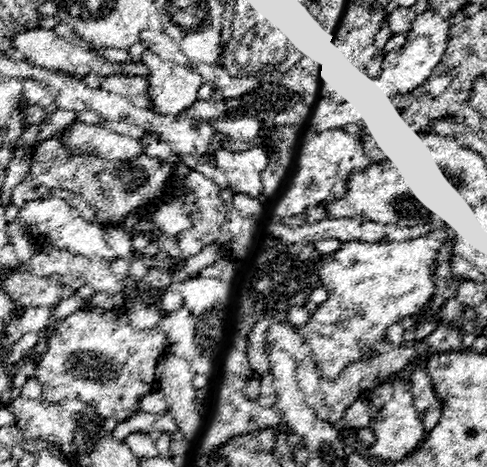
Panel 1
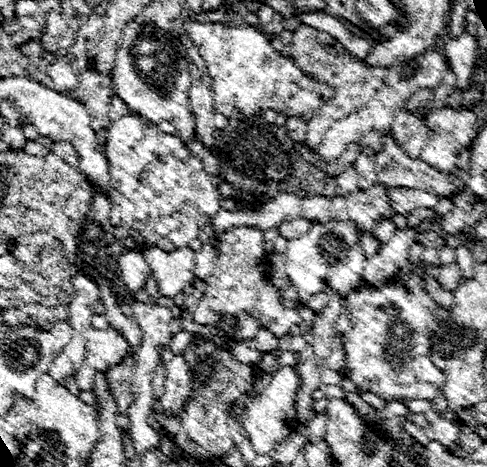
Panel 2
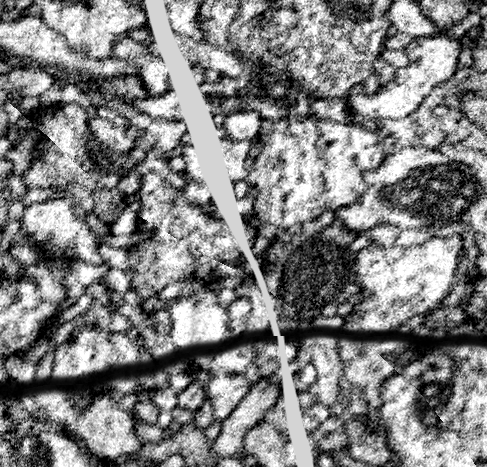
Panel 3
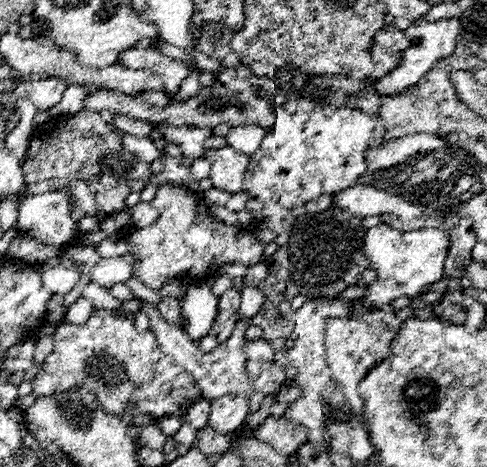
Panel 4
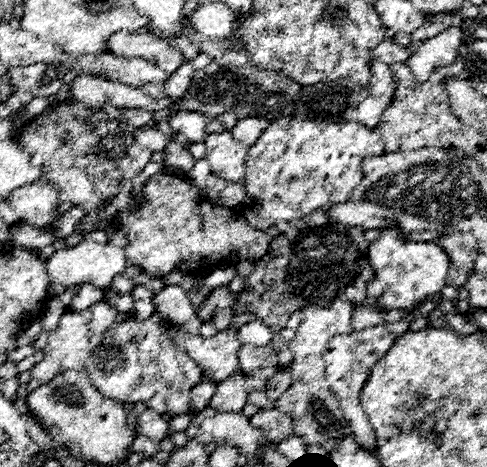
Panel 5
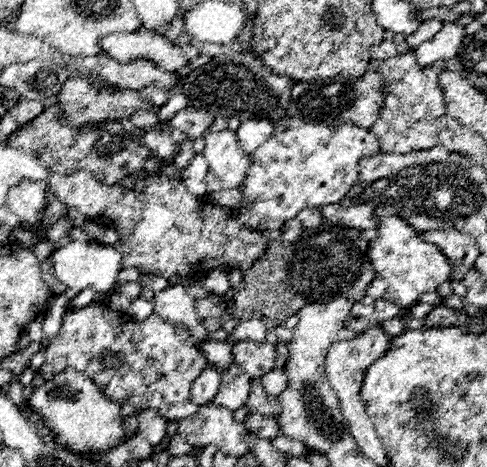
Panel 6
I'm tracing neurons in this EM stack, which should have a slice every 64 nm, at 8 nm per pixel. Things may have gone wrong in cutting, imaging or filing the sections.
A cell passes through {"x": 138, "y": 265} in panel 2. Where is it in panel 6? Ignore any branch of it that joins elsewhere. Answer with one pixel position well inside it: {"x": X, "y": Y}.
{"x": 252, "y": 133}

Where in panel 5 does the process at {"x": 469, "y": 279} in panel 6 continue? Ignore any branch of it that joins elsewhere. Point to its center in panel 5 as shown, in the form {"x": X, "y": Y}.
{"x": 482, "y": 292}

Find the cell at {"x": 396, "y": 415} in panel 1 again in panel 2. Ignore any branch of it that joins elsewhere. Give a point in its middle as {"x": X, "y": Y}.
{"x": 377, "y": 9}

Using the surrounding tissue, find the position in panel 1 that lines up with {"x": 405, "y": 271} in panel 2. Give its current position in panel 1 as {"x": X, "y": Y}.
{"x": 163, "y": 406}

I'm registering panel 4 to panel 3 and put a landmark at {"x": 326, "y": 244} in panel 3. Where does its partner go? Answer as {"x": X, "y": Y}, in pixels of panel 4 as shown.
{"x": 330, "y": 224}

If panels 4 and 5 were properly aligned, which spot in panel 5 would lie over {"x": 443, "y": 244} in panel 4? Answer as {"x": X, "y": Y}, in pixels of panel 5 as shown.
{"x": 444, "y": 257}

